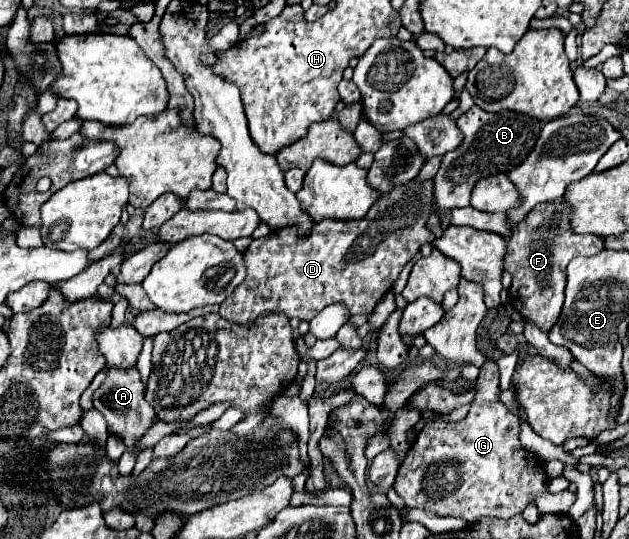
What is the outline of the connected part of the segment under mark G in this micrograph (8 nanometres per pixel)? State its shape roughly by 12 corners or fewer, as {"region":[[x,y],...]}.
{"region":[[498,365],[460,423],[428,421],[394,483],[412,509],[510,519],[548,493],[498,399]]}

